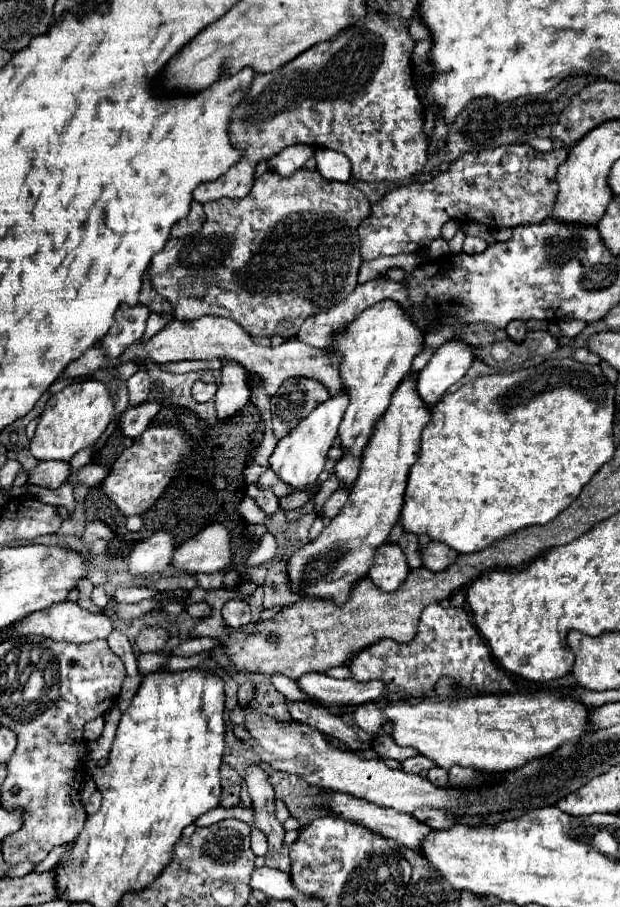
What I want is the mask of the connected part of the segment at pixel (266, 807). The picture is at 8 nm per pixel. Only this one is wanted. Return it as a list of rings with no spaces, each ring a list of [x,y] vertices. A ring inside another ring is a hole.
[[[249,765],[245,783],[249,787],[249,795],[251,795],[251,801],[253,801],[253,807],[251,807],[253,809],[253,821],[251,821],[251,825],[255,825],[261,833],[265,833],[269,851],[281,849],[285,829],[275,819],[275,805],[273,805],[275,793],[273,793],[271,783],[267,781],[267,775],[263,773],[261,767]]]

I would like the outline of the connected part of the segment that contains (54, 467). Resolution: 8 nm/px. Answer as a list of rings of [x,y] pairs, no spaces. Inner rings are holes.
[[[41,461],[27,475],[29,475],[27,483],[31,483],[31,485],[57,489],[69,477],[69,463],[63,463],[63,461]]]

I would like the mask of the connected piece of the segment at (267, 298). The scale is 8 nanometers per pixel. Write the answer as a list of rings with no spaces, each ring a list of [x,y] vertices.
[[[299,169],[295,171],[291,177],[281,177],[275,171],[265,171],[261,177],[257,177],[251,193],[243,199],[217,199],[217,201],[209,201],[203,205],[205,209],[205,223],[203,223],[203,233],[197,231],[195,235],[187,235],[181,239],[169,239],[165,243],[165,247],[153,255],[151,265],[149,265],[149,277],[151,277],[151,287],[165,299],[171,303],[173,307],[173,315],[175,319],[183,319],[183,321],[193,321],[199,319],[203,315],[217,315],[217,317],[227,317],[233,319],[235,323],[239,323],[251,337],[273,337],[273,335],[281,335],[283,339],[291,339],[297,335],[297,329],[301,327],[301,323],[327,307],[333,307],[335,303],[343,301],[357,285],[357,271],[361,265],[361,255],[359,255],[359,237],[357,237],[357,227],[359,223],[369,215],[371,211],[371,203],[369,199],[363,195],[363,191],[359,191],[353,183],[337,183],[337,181],[327,181],[321,177],[319,171],[309,171],[309,169]]]

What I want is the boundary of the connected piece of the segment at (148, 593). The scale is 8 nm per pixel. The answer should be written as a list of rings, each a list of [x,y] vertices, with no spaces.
[[[145,587],[119,588],[115,592],[115,601],[118,603],[138,603],[144,599],[153,598],[161,592]]]

